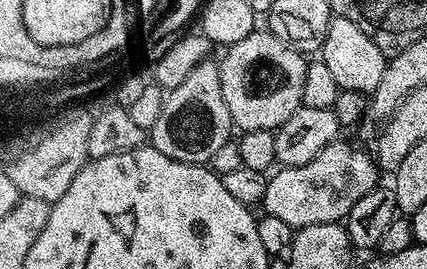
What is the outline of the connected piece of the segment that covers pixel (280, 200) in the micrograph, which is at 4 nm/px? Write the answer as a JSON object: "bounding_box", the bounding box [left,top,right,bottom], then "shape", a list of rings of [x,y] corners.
{"bounding_box":[262,138,381,230],"shape":[[[340,138],[325,146],[325,150],[321,150],[313,162],[305,162],[305,166],[280,167],[279,173],[268,179],[262,211],[289,222],[293,230],[346,221],[349,210],[357,206],[359,199],[365,198],[369,190],[380,187],[381,169],[368,149],[367,153],[355,144],[346,144],[345,140]]]}

